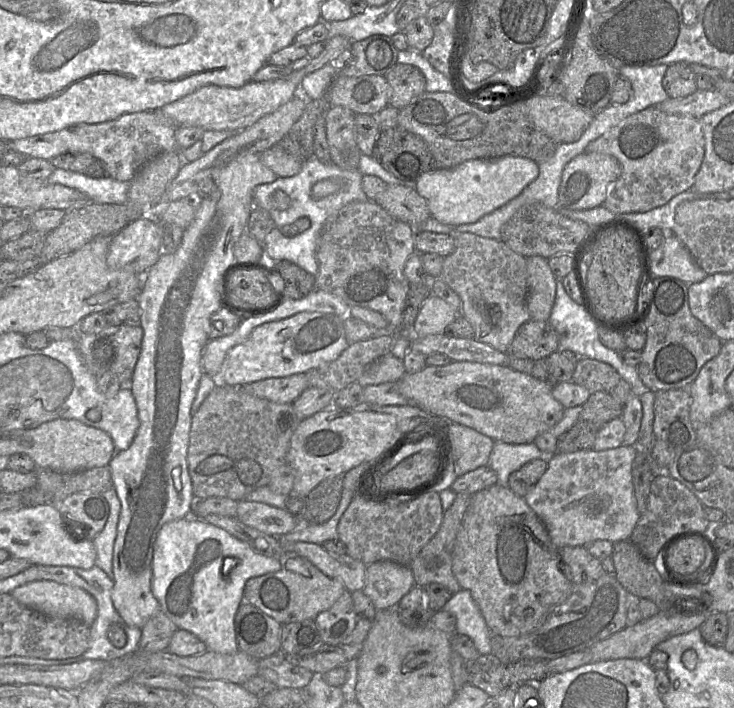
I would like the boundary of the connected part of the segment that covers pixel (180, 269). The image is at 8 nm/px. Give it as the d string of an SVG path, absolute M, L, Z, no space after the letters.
M244 150L226 164L213 169L215 191L202 199L195 217L184 229L179 246L171 253L163 253L144 274L143 286L137 297L140 307L140 327L143 330L141 352L131 379L139 427L131 446L117 451L109 463L112 486L121 502L117 537L113 550L112 602L125 624L142 628L160 608L152 591L152 562L154 544L161 528L168 522L193 515L194 498L188 468L188 448L192 424L192 404L201 376L202 355L209 339L211 316L225 305L225 279L234 267L234 245L246 231L253 208L254 188L271 183L277 175L261 162L258 152Z

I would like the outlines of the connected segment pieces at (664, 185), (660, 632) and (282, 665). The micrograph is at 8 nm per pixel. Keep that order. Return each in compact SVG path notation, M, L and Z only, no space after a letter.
M651 106L623 119L619 124L609 129L607 132L605 132L603 135L601 135L594 141L590 142L584 152L589 152L589 153L596 152L596 153L605 153L612 155L618 160L620 164L621 174L617 178L617 180L609 186L606 199L603 203L604 207L606 207L609 211L611 211L615 215L631 213L631 212L647 212L654 208L665 205L676 195L692 189L695 183L696 174L698 173L704 158L705 139L700 119L691 116L667 114L658 109L656 106Z
M704 606L700 612L692 614L671 614L660 610L651 618L642 619L633 626L626 626L608 638L592 645L589 648L591 663L618 659L638 659L646 661L650 654L656 650L656 646L659 643L674 636L686 634L697 628L699 629L708 617L708 614Z
M281 653L258 662L258 674L278 688L306 688L313 678L313 672L291 663Z

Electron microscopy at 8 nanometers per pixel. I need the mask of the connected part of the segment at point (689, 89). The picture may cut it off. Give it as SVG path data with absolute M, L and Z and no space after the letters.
M686 62L668 65L662 80L668 97L684 98L696 92L698 90L696 75Z

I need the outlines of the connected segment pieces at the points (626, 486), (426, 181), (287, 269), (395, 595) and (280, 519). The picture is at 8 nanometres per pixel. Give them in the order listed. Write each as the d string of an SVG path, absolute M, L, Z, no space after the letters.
M635 446L596 451L593 448L548 456L547 469L524 496L558 549L587 546L596 540L628 541L639 518L632 483Z
M506 155L496 159L472 159L450 169L422 174L415 190L428 205L431 217L456 227L474 223L520 195L539 174L539 164L527 157Z
M288 260L275 261L284 284L285 298L301 299L315 289L316 277Z
M389 560L366 566L366 585L363 591L377 611L396 606L415 585L409 566Z
M248 500L238 502L236 517L243 524L276 537L293 531L297 525L296 517L287 509Z

